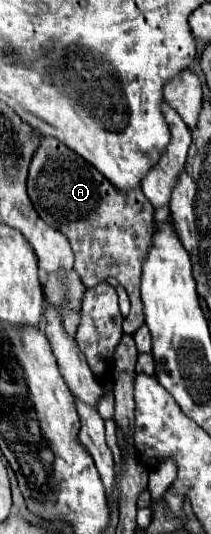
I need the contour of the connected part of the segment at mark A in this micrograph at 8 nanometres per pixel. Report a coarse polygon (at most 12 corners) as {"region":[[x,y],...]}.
{"region":[[42,137],[28,173],[90,289],[114,277],[144,323],[140,271],[154,207]]}

